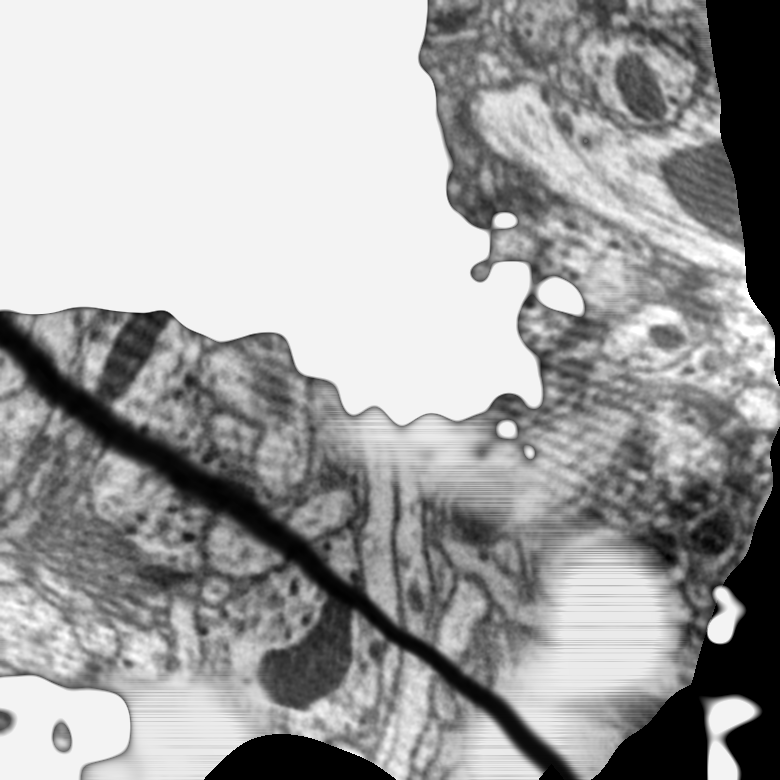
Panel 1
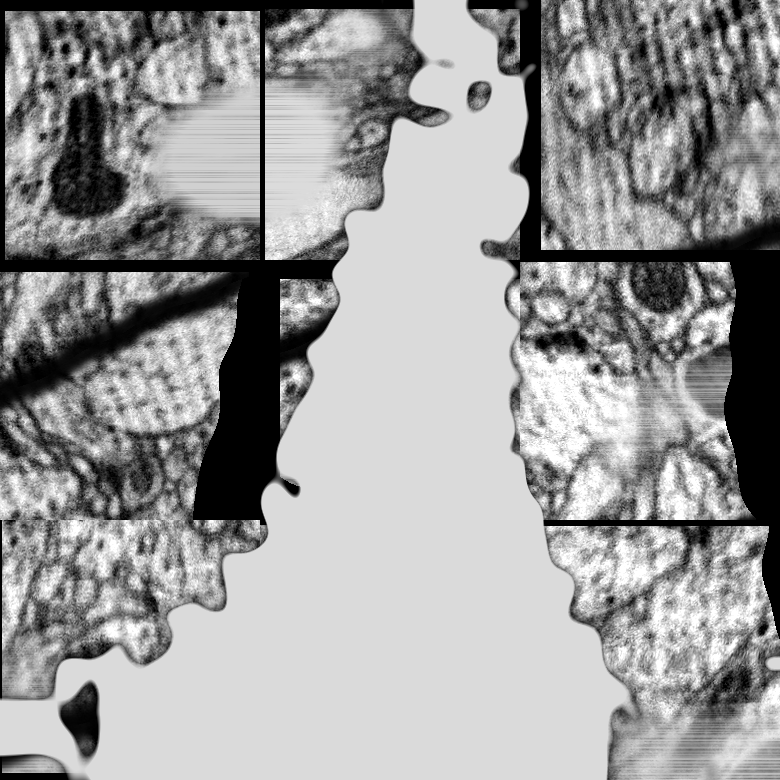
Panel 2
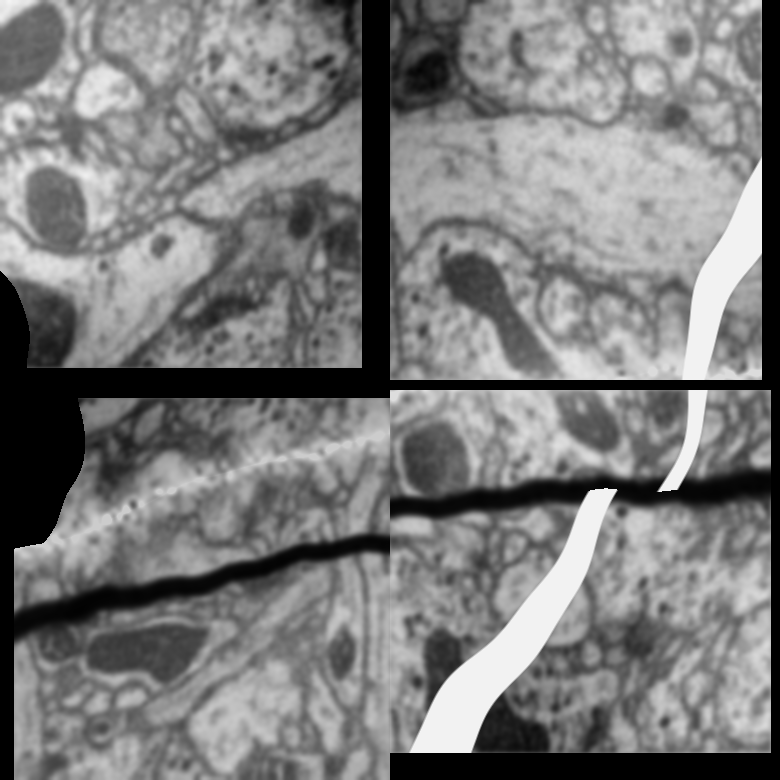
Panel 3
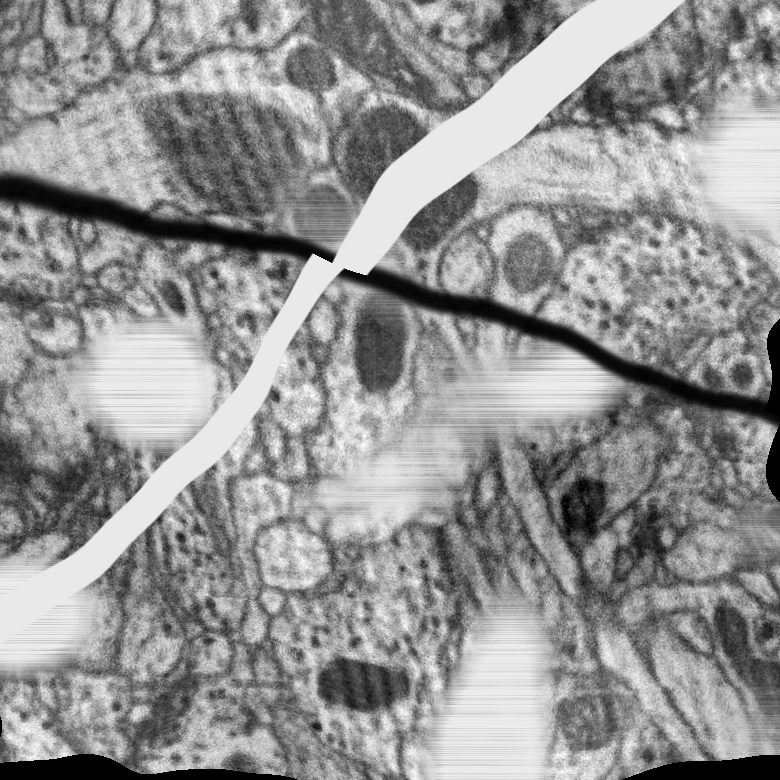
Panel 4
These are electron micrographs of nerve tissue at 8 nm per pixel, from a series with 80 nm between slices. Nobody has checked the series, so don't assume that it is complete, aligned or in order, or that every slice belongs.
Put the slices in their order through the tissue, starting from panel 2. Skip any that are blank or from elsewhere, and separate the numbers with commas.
2, 3, 1, 4

